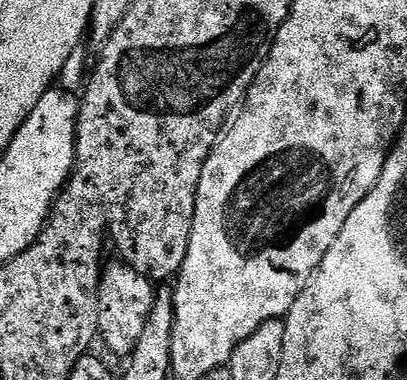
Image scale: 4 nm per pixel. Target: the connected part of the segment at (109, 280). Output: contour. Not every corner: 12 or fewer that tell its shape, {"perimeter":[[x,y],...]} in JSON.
{"perimeter":[[104,265],[100,343],[128,358],[139,346],[154,281]]}

